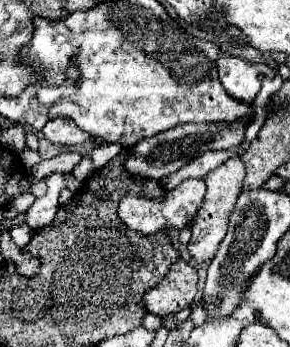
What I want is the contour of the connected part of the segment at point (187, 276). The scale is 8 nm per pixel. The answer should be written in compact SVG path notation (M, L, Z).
M175 262L159 286L151 288L145 296L147 310L159 318L181 312L187 304L195 302L197 280L199 274L189 262Z

